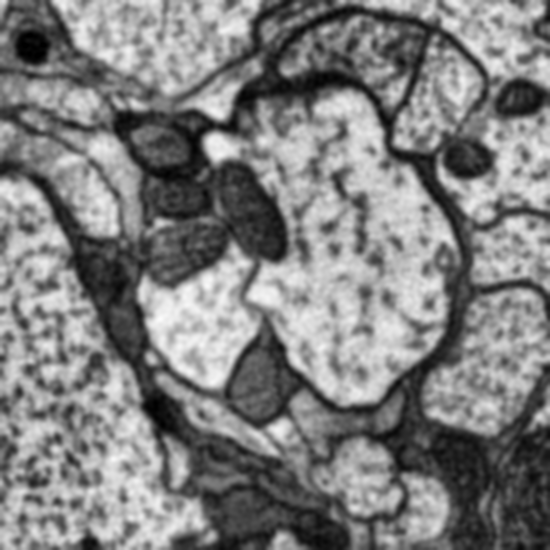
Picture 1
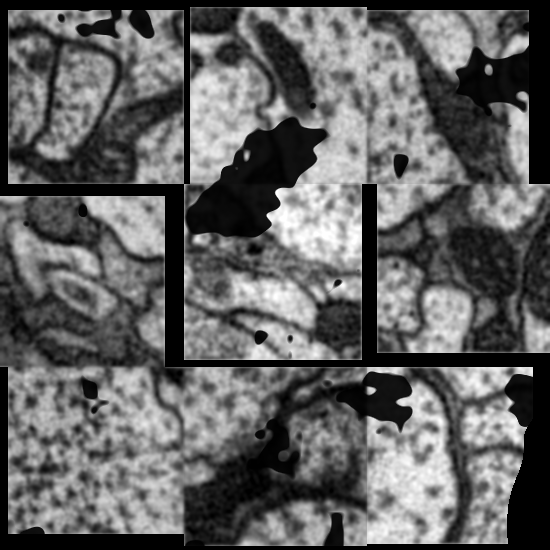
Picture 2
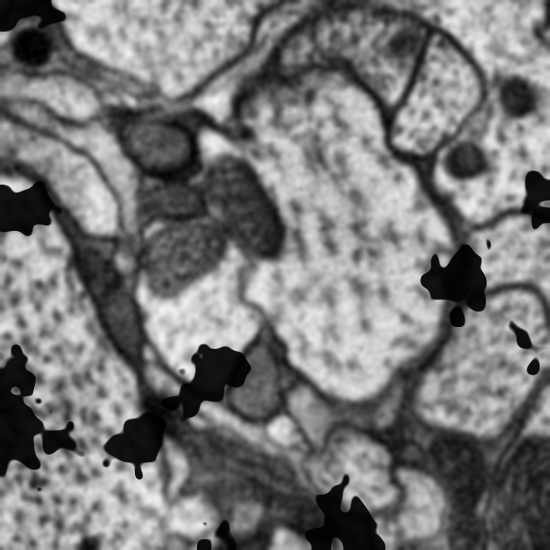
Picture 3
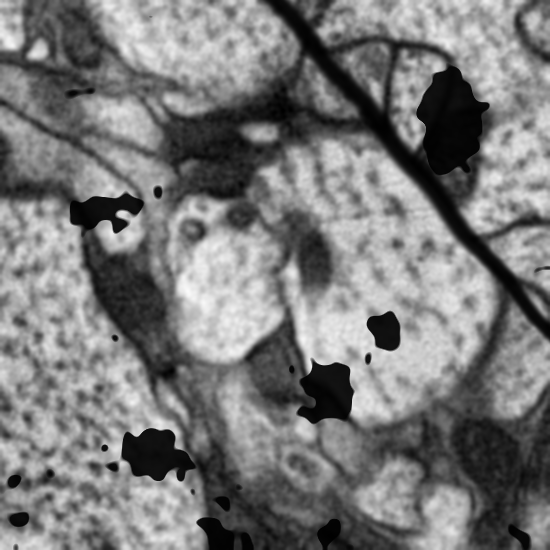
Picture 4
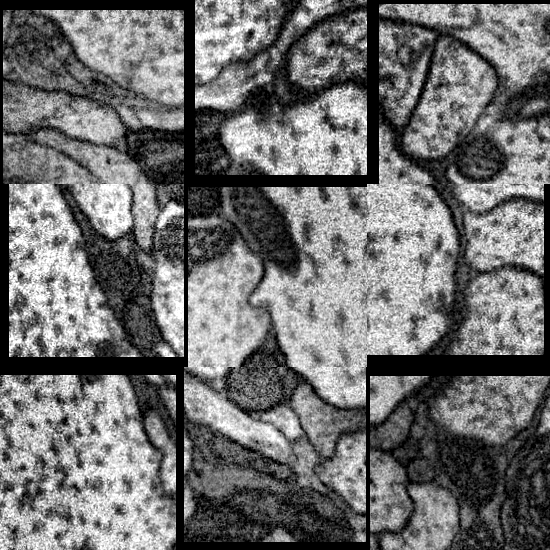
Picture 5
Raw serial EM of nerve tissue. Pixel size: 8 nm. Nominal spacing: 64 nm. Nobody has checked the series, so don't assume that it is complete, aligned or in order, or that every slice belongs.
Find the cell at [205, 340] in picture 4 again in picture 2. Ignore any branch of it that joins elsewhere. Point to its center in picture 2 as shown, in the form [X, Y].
[214, 137]

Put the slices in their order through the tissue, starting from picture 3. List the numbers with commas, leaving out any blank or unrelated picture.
3, 1, 5, 2, 4

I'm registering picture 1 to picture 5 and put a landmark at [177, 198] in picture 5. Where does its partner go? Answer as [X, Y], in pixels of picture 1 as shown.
[168, 208]

